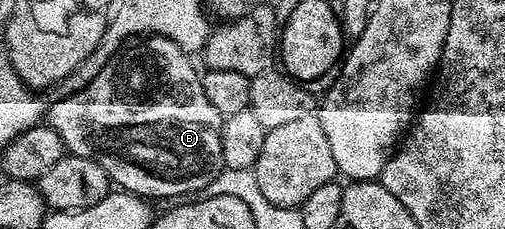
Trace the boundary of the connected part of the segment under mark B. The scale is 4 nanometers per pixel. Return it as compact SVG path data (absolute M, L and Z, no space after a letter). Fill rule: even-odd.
M160 34L140 37L138 40L124 45L119 53L113 55L105 64L105 68L101 68L101 72L97 72L97 76L93 76L93 80L84 90L76 90L67 98L52 101L45 115L46 125L51 126L57 132L57 136L61 136L63 148L67 154L85 156L85 160L93 160L97 164L101 164L101 168L105 168L112 183L120 191L138 194L140 198L148 200L156 200L155 198L179 200L184 196L198 195L200 192L206 191L212 180L225 169L223 153L221 152L221 132L223 131L224 117L217 112L217 108L213 108L213 104L209 104L209 100L205 97L205 88L200 71L198 69L195 71L191 67L191 58L192 55L188 51L173 44L173 40L162 38Z

